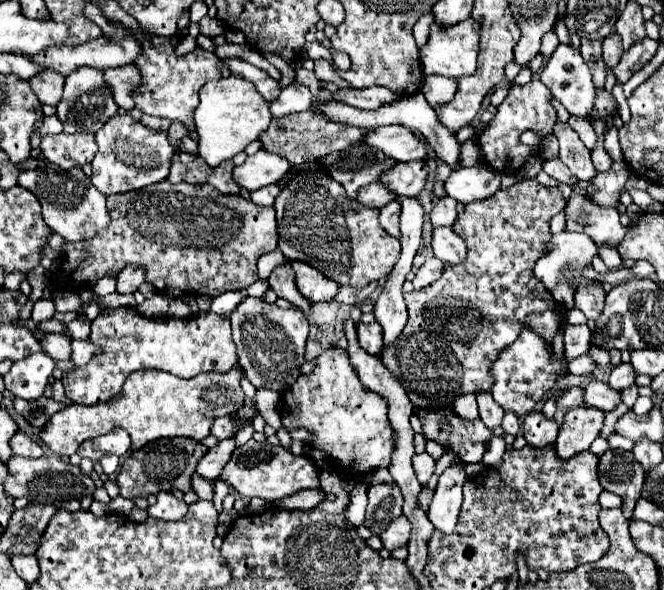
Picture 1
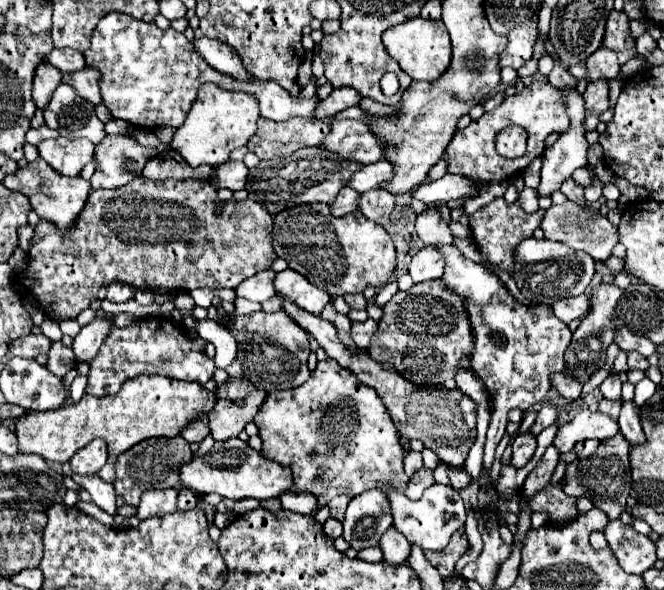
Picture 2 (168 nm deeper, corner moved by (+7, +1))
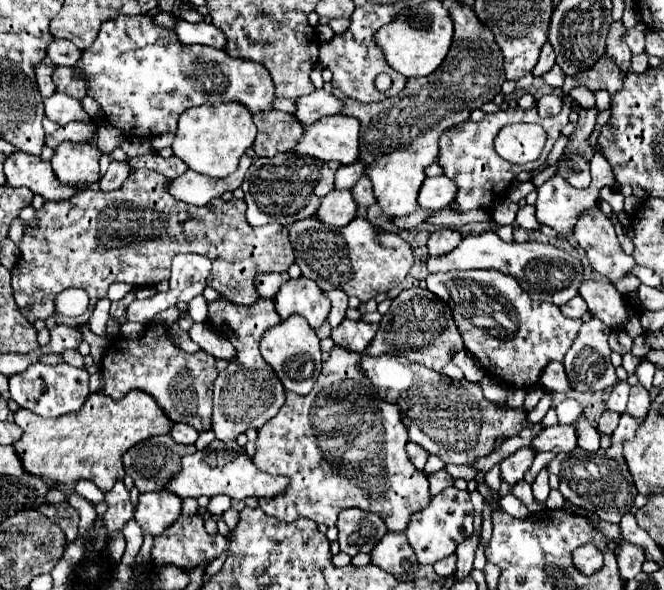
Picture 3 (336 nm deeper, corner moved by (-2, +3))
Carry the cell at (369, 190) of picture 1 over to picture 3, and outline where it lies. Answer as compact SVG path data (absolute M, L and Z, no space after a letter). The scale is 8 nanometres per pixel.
M333 190L325 198L321 198L321 206L315 212L315 218L321 220L325 226L341 228L347 226L355 218L357 204L349 190Z

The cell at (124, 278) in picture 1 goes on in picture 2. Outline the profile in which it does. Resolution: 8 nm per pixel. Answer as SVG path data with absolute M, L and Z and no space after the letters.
M116 280L114 284L110 284L110 286L106 288L106 298L108 298L110 302L126 302L126 300L134 298L134 292L136 292L136 290L134 290L132 286Z

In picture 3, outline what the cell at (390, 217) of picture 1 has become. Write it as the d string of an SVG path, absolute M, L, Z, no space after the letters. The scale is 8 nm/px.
M361 178L361 180L351 188L351 194L353 194L353 200L355 200L359 206L371 206L371 204L375 204L375 202L373 202L373 188L371 188L369 178Z

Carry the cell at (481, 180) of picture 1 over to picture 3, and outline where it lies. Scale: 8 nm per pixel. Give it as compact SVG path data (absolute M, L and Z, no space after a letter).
M437 176L437 178L425 178L425 182L421 184L417 202L421 208L427 208L427 210L441 210L449 206L453 198L455 198L453 182L449 182L449 178L445 176Z

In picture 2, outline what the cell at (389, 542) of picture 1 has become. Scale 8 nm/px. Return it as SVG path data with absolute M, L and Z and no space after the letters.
M394 526L382 534L380 548L384 552L384 562L388 564L404 564L410 554L410 542Z

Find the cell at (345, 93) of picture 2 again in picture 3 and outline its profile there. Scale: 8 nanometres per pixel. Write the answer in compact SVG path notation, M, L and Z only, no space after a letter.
M315 90L313 94L307 94L295 100L293 116L301 124L307 126L307 124L317 122L317 118L339 114L339 110L341 110L341 100L337 100L333 94L325 90Z

